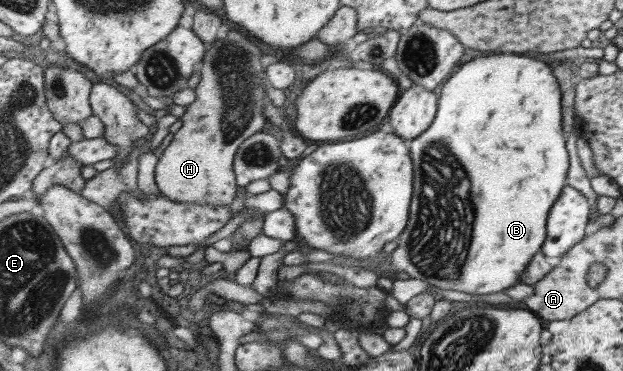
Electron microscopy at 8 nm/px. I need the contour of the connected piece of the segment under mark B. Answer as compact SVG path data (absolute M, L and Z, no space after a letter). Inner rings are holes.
M485 52L484 55L475 57L463 63L455 73L451 74L441 85L437 100L436 112L429 127L415 139L407 142L409 155L413 161L413 197L409 205L409 221L397 240L397 247L390 255L390 272L387 279L393 281L399 271L406 273L410 279L417 279L423 284L433 285L439 289L461 291L469 295L489 295L489 293L502 293L519 283L519 278L529 264L529 260L540 251L541 243L546 236L546 219L549 209L555 203L561 188L565 183L568 171L567 151L561 129L560 91L552 70L543 59L518 56L517 54L501 54Z

